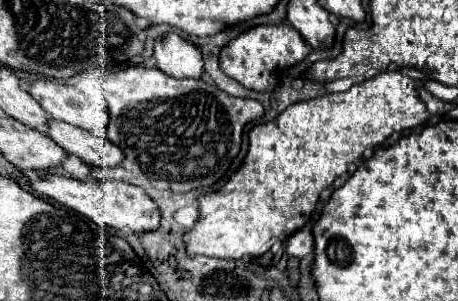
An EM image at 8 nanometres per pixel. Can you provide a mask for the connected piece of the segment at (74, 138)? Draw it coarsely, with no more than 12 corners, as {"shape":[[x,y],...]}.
{"shape":[[60,120],[46,134],[88,166],[116,168],[124,152],[108,138]]}

